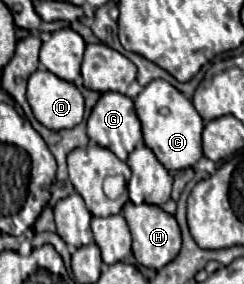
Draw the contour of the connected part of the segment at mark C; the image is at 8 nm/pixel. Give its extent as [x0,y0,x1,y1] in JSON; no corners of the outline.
[135,80,203,172]

